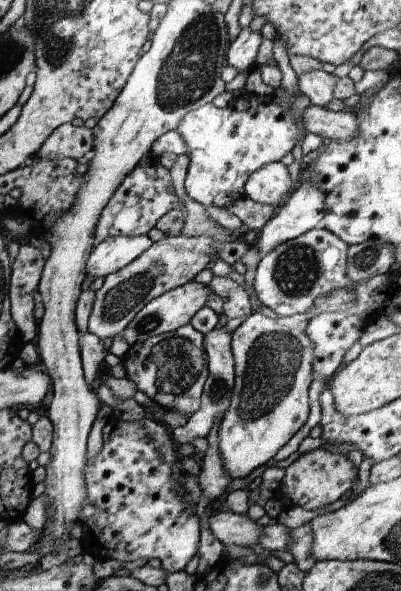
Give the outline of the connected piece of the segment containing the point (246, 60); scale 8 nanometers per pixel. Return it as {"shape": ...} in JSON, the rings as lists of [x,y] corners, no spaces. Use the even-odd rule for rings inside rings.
{"shape":[[[250,27],[242,28],[236,39],[232,41],[228,52],[228,64],[236,68],[240,74],[248,74],[256,65],[256,54],[262,42],[261,32],[254,32]]]}

